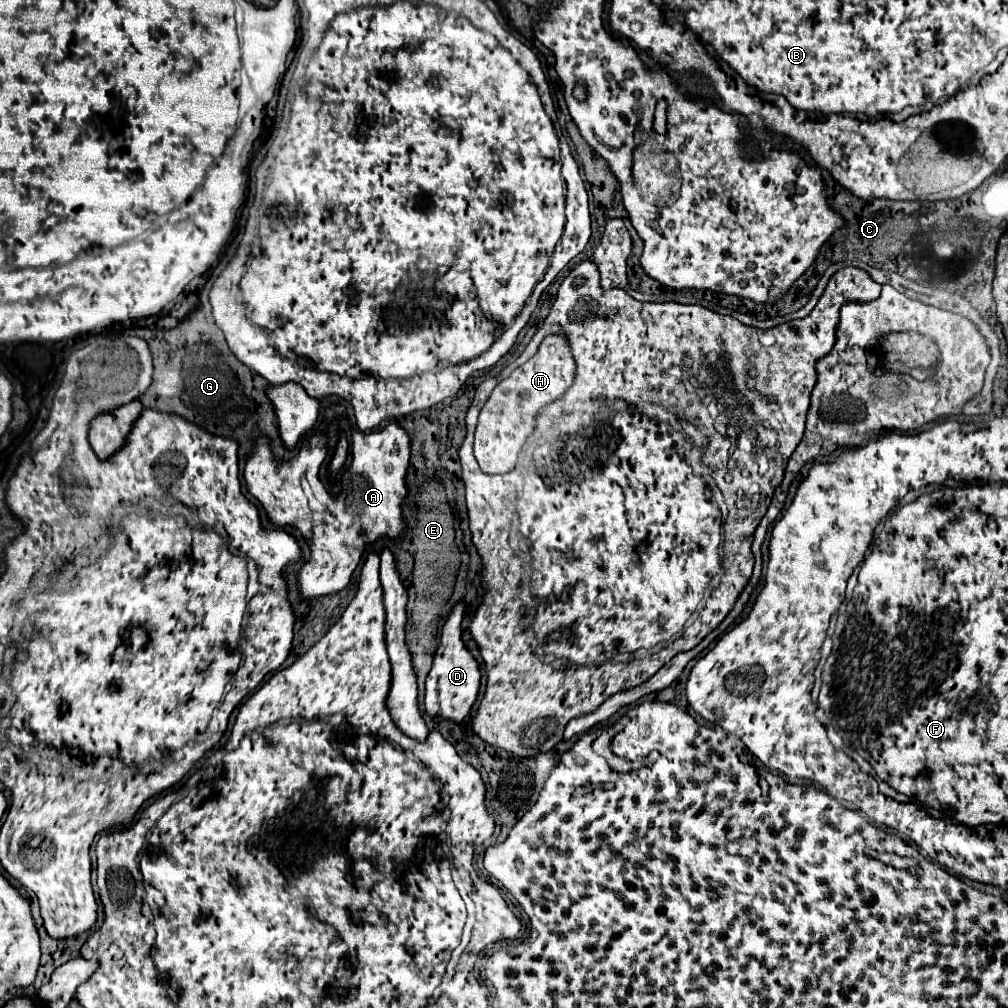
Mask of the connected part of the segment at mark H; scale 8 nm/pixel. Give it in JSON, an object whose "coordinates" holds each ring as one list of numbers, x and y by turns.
{"coordinates":[[547,335,537,353,507,379,497,383,479,413,475,431,475,459,483,473,507,473,517,465,519,453,533,435,537,415,545,405,557,401,575,379,575,361,565,335]]}

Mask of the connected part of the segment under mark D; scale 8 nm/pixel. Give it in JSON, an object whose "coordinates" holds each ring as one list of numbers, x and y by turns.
{"coordinates":[[463,603,455,605,451,611,447,623,443,625,443,637,441,645,435,651,433,667,427,675,425,683,425,711,431,717,449,719,455,723,463,723,463,719,469,715,481,687,481,671,475,657,469,653,461,639,461,619,463,619]]}

